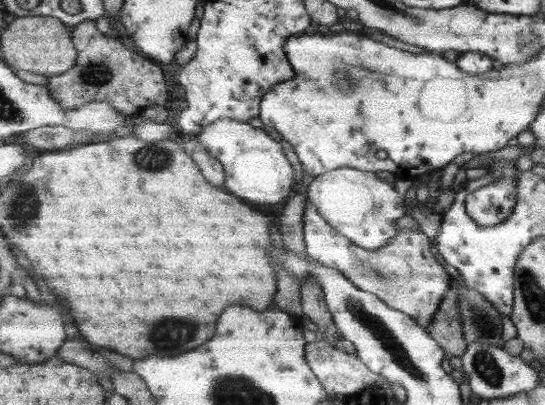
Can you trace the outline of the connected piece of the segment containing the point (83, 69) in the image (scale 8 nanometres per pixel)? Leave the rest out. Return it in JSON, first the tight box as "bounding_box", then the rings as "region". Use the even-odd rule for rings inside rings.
{"bounding_box":[47,20,170,117],"region":[[[88,20],[74,27],[73,40],[79,51],[77,66],[63,75],[49,78],[47,85],[52,96],[67,111],[85,107],[88,103],[108,101],[119,113],[134,117],[142,114],[150,105],[167,106],[170,99],[168,77],[158,62],[102,33],[96,20]]]}

